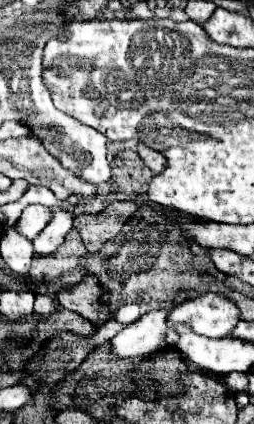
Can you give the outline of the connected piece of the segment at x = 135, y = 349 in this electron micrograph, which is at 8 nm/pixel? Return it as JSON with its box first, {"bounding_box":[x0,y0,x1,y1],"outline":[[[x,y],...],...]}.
{"bounding_box":[111,309,169,357],"outline":[[[169,309],[145,313],[133,325],[127,325],[117,337],[113,337],[111,353],[117,357],[137,357],[163,349],[167,345],[167,317]]]}

